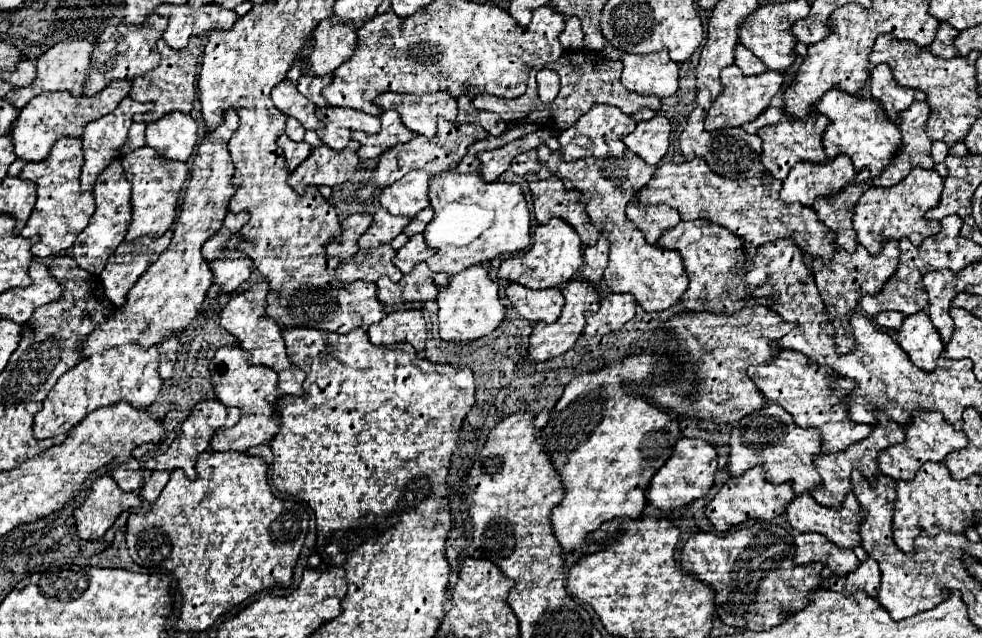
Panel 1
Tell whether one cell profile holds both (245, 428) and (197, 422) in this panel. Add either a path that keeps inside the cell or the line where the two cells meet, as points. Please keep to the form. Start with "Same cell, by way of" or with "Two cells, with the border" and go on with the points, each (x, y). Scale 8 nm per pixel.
Two cells, with the border (208, 449), (214, 433), (219, 428), (229, 429), (234, 427), (242, 416), (242, 411), (238, 407), (224, 405), (217, 398)

